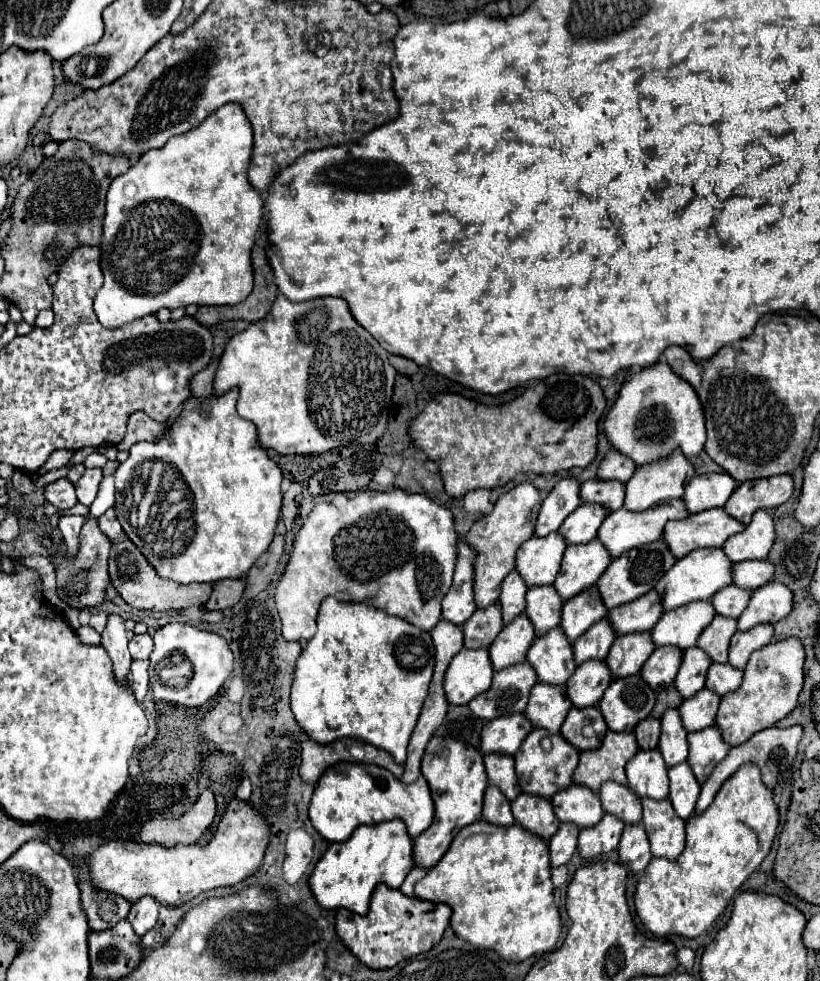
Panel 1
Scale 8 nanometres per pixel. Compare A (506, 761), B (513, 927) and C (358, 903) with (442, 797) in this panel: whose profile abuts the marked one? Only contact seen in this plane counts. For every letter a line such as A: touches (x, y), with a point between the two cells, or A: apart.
A: touches (485, 769)
B: touches (455, 838)
C: touches (413, 852)

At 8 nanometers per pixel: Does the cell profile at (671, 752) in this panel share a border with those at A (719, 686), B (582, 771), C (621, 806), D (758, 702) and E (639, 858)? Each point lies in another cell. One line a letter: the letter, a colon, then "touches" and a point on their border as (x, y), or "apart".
A: apart
B: apart
C: apart
D: apart
E: apart

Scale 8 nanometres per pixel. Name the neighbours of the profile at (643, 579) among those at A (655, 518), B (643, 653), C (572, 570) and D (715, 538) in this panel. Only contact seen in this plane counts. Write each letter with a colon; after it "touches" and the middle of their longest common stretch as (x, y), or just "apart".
A: touches (637, 546)
B: apart
C: touches (605, 570)
D: touches (669, 548)

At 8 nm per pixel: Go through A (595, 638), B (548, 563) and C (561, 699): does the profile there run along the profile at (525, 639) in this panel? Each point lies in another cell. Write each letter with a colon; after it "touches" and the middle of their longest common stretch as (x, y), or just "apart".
A: apart
B: apart
C: apart

